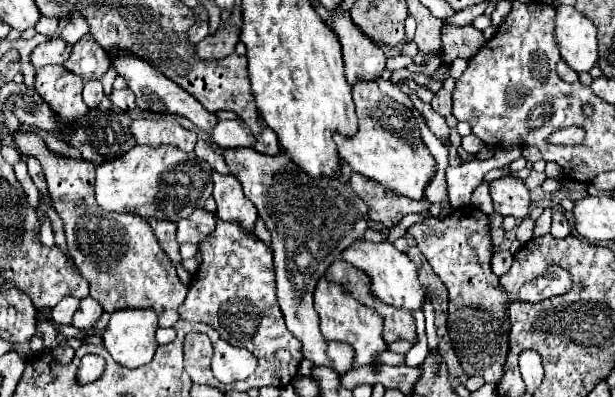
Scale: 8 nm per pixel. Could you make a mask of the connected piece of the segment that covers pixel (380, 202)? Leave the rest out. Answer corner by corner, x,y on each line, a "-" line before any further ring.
354,173
350,177
350,185
368,203
370,221
380,221
388,227
396,225
396,221
400,221
408,213
424,213
430,207
430,201
426,197
416,201
404,195
392,195
392,191
384,191
380,183
372,183
360,173

